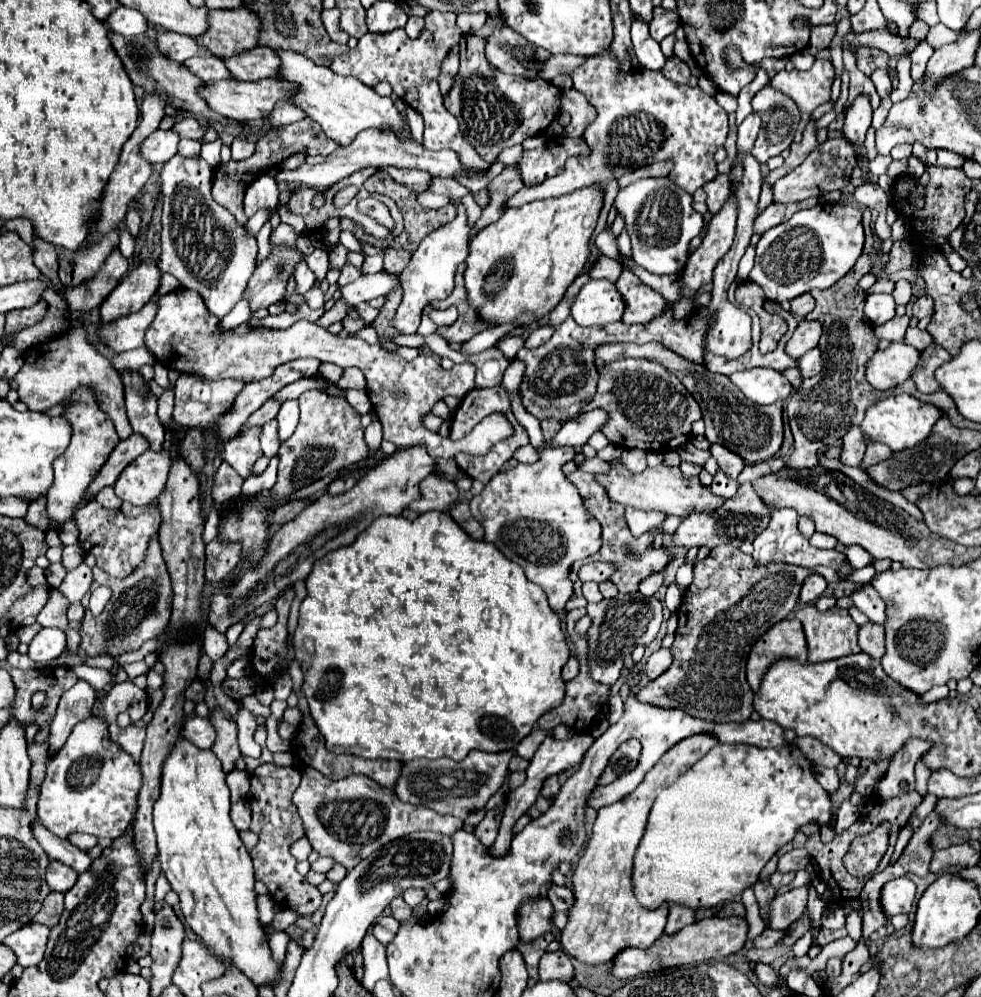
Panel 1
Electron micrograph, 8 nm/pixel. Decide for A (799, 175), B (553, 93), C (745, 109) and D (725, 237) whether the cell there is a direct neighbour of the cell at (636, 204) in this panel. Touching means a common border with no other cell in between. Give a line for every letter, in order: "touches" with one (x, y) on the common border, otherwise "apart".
A: apart
B: apart
C: apart
D: touches (684, 266)

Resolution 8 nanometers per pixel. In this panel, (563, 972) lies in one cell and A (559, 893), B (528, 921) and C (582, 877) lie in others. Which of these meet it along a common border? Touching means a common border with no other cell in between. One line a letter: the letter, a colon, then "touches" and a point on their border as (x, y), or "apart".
A: apart
B: apart
C: touches (566, 953)

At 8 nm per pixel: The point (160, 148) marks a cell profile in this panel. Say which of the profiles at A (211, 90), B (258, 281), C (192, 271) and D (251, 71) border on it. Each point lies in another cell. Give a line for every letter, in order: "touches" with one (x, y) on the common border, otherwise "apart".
A: apart
B: apart
C: touches (171, 157)
D: apart

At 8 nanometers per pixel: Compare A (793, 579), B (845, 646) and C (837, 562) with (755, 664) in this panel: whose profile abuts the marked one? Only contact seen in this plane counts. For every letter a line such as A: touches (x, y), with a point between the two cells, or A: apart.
A: touches (753, 645)
B: touches (804, 635)
C: apart

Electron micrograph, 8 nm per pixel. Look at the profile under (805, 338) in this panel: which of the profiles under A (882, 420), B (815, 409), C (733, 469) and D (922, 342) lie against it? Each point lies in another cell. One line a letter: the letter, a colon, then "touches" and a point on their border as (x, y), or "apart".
A: apart
B: touches (821, 328)
C: apart
D: apart

